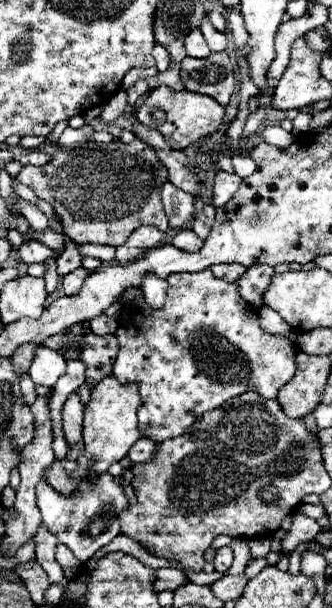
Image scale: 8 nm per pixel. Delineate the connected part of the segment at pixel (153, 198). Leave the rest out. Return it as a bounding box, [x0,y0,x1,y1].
[17,138,169,246]

